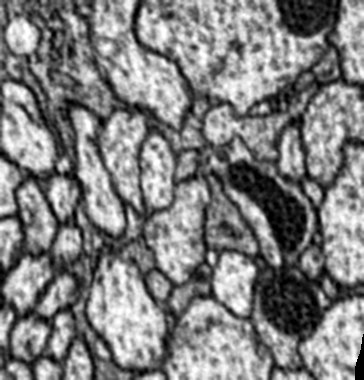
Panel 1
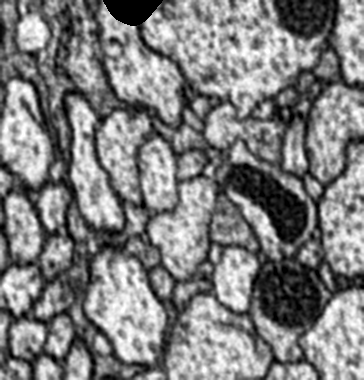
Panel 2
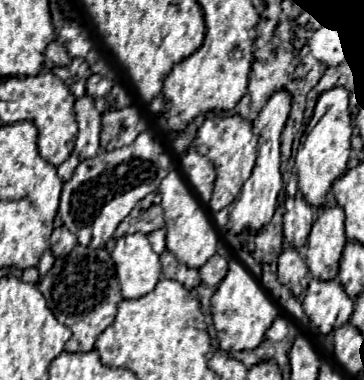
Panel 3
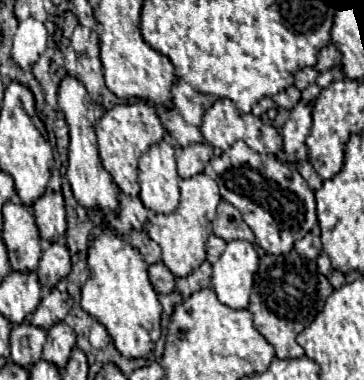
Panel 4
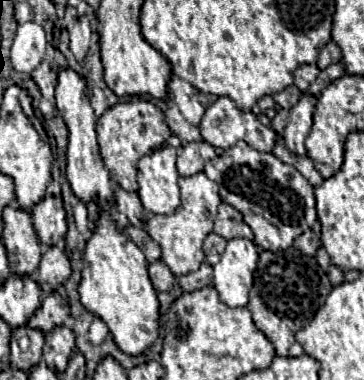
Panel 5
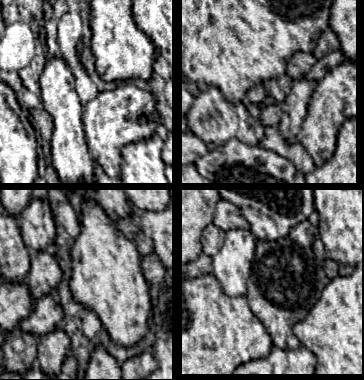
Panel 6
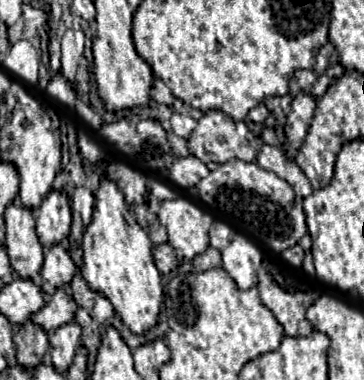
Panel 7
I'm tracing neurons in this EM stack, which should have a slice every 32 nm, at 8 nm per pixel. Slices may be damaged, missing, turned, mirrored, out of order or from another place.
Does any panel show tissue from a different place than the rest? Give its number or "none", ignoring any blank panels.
none

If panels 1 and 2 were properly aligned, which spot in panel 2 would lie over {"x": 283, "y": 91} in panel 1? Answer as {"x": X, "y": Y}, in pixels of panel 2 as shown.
{"x": 284, "y": 93}

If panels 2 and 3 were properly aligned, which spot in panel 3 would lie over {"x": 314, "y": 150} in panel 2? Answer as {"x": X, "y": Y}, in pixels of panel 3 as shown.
{"x": 68, "y": 135}

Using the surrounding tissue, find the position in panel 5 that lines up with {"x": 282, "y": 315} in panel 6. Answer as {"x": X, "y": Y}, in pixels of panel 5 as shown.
{"x": 285, "y": 322}

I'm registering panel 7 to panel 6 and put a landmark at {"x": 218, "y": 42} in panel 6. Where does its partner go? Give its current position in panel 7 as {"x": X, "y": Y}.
{"x": 225, "y": 69}

